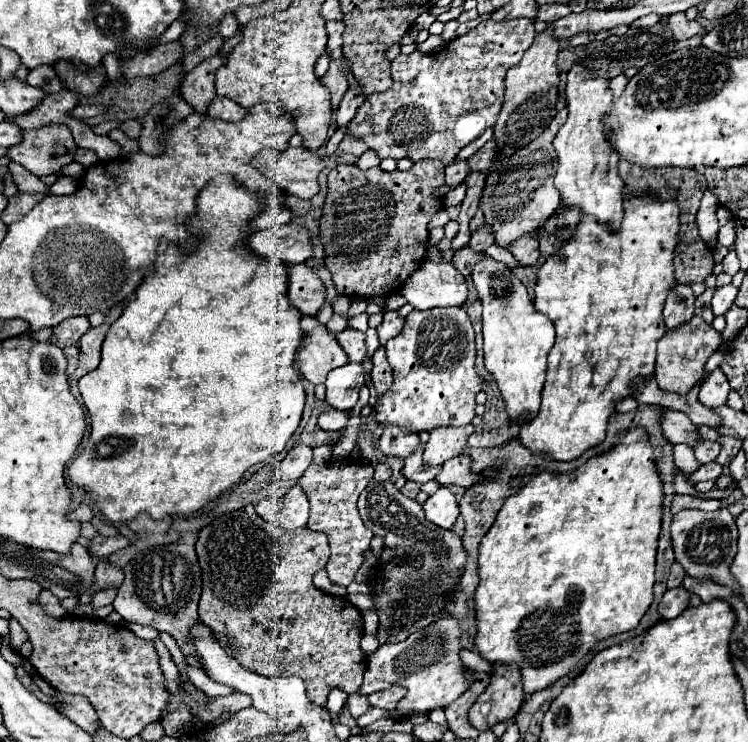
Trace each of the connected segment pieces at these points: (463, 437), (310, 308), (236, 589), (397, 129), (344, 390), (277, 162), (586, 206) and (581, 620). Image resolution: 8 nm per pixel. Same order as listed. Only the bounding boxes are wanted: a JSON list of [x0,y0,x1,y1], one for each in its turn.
[[423,424,473,466],[289,264,325,316],[195,484,367,706],[349,18,537,164],[327,362,365,410],[253,148,327,198],[553,64,623,228],[475,426,663,698]]

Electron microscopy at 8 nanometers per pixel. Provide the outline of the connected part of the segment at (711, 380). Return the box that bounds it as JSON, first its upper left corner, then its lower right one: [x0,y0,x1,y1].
[699,368,731,408]

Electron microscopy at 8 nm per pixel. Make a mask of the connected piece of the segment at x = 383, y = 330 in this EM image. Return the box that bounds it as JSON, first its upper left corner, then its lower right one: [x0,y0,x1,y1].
[377,310,405,344]

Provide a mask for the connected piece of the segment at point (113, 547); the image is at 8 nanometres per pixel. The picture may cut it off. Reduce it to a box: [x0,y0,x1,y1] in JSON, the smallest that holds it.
[89,534,131,558]

